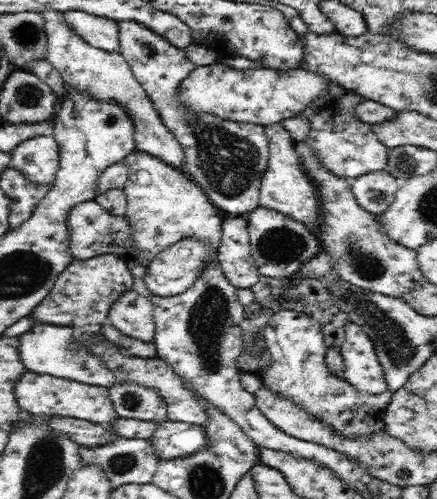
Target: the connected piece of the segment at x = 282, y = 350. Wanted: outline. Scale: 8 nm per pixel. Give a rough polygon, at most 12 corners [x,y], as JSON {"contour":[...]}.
{"contour":[[270,317],[263,384],[346,433],[384,428],[393,394],[328,373],[318,319]]}

